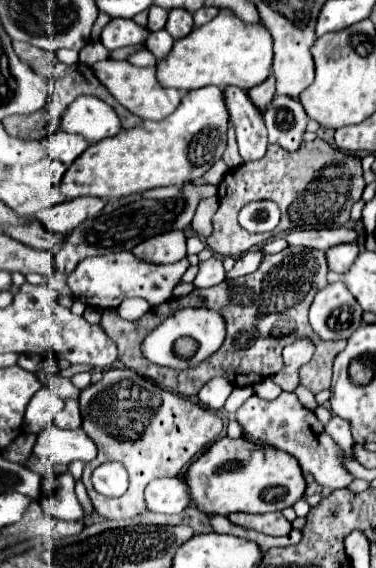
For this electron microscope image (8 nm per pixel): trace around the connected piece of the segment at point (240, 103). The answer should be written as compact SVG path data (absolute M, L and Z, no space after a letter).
M224 88L224 104L228 108L230 124L236 130L240 156L244 162L258 160L266 154L268 138L264 128L264 114L248 100L248 92L242 88Z

